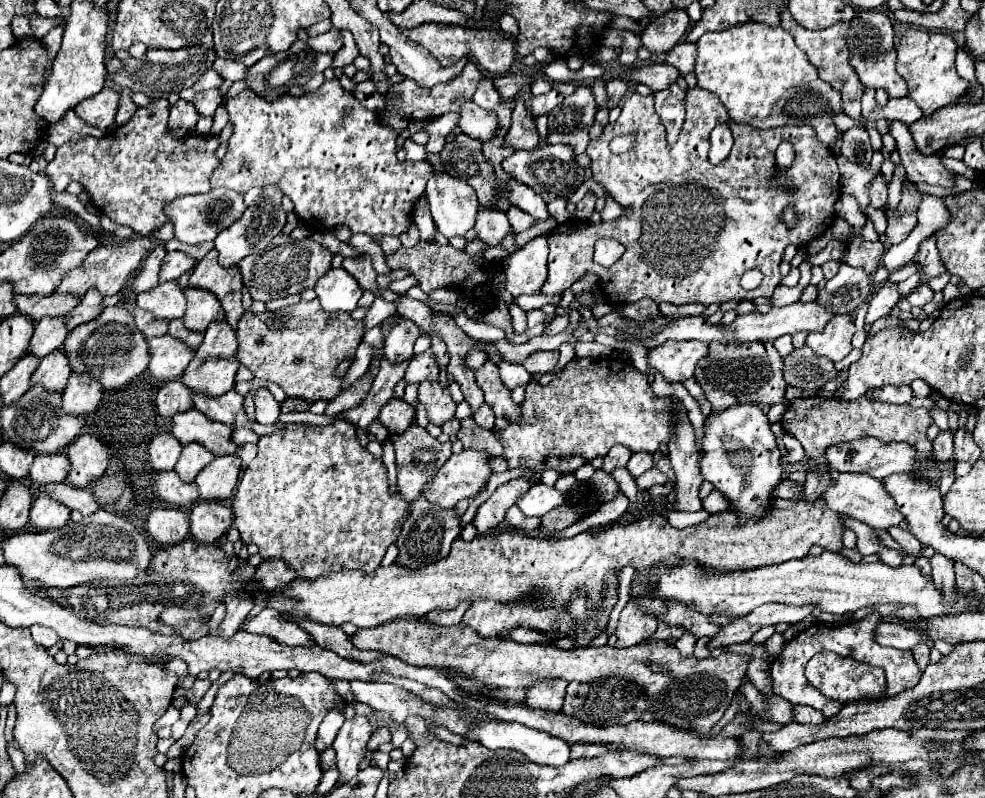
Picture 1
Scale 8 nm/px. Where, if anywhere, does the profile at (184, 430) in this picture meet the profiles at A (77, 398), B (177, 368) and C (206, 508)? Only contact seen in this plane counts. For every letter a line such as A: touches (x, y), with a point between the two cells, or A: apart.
A: apart
B: apart
C: apart

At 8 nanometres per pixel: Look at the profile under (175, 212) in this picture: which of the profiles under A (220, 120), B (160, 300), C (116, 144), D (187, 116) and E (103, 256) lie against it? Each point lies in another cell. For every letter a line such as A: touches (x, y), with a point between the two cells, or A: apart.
A: apart
B: apart
C: touches (178, 197)
D: apart
E: apart

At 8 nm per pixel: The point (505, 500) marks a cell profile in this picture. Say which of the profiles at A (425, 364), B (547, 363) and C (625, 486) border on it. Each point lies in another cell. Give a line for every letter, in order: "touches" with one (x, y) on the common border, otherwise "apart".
A: apart
B: apart
C: apart

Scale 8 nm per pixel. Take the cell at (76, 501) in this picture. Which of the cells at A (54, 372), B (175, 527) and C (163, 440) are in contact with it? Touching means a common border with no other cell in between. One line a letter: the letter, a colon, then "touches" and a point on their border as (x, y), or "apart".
A: apart
B: apart
C: apart

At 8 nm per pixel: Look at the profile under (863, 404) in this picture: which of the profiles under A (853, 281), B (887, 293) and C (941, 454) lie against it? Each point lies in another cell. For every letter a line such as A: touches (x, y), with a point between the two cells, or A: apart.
A: apart
B: apart
C: touches (933, 458)

